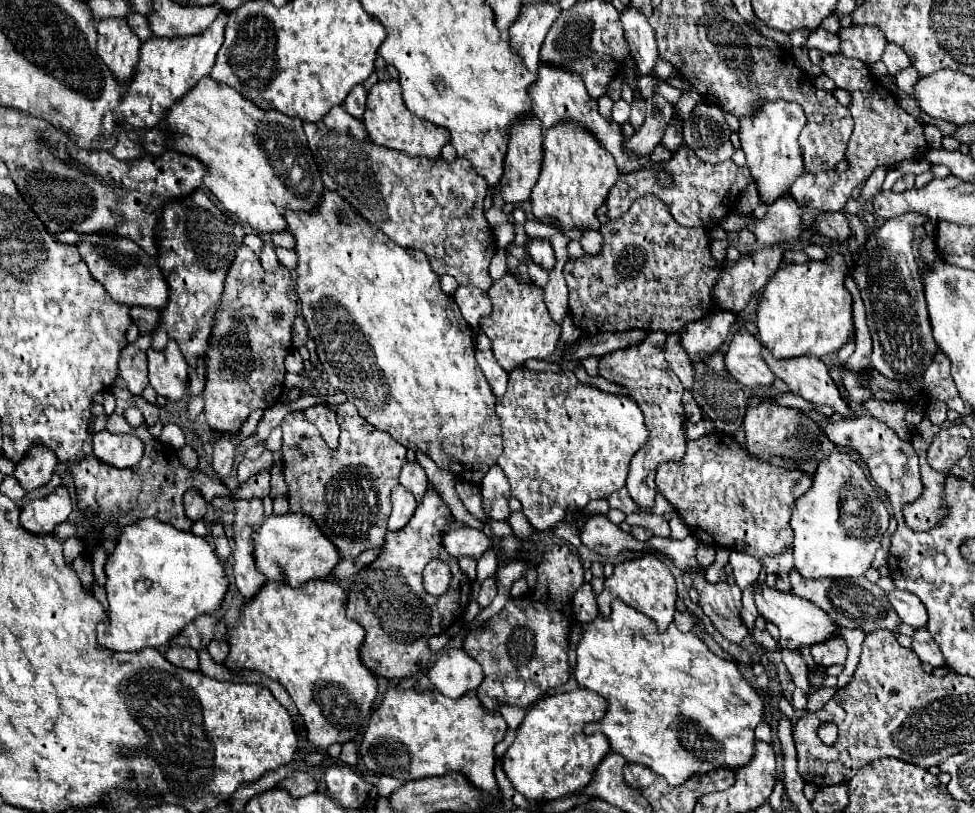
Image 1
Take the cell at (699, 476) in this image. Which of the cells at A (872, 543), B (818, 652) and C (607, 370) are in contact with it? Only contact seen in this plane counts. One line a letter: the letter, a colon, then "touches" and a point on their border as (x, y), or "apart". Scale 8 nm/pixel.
A: touches (793, 506)
B: apart
C: touches (664, 463)

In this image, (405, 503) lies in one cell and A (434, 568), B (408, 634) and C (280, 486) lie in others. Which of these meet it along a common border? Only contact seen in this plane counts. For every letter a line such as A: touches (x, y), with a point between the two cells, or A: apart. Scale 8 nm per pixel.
A: apart
B: touches (406, 523)
C: apart

